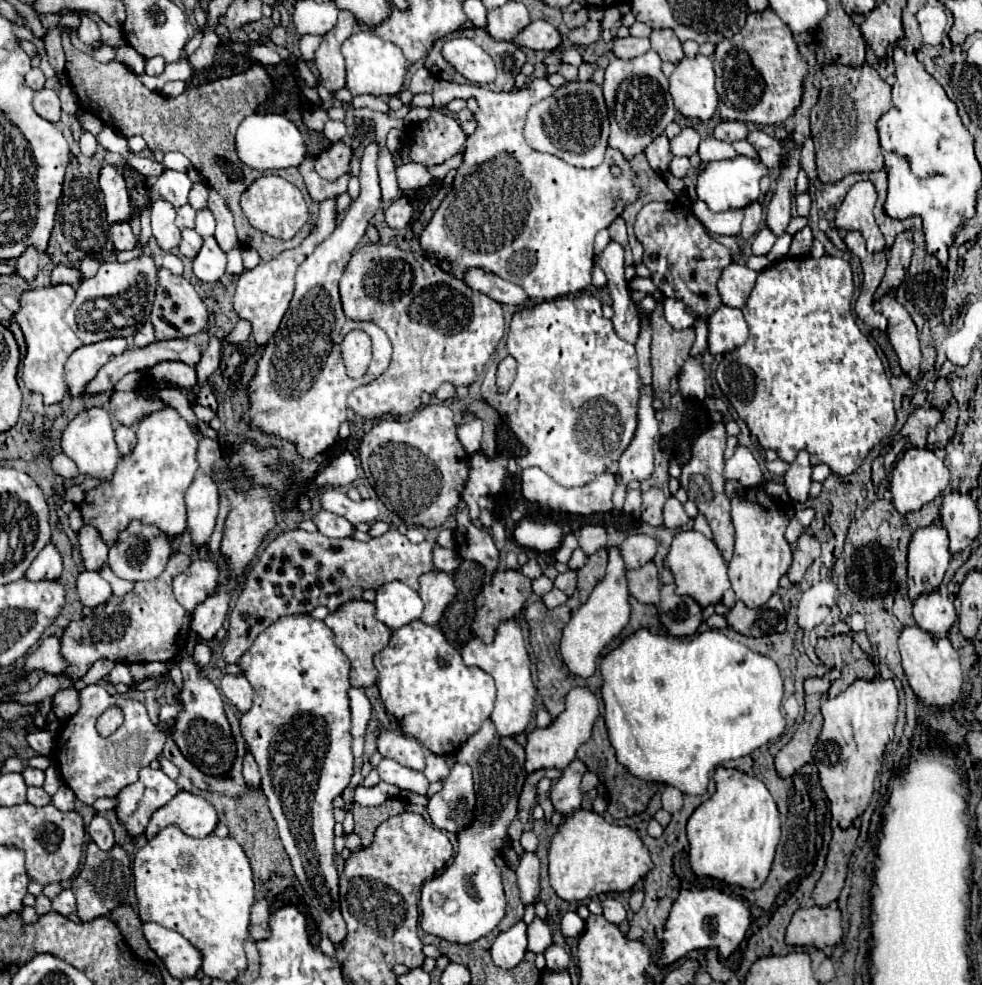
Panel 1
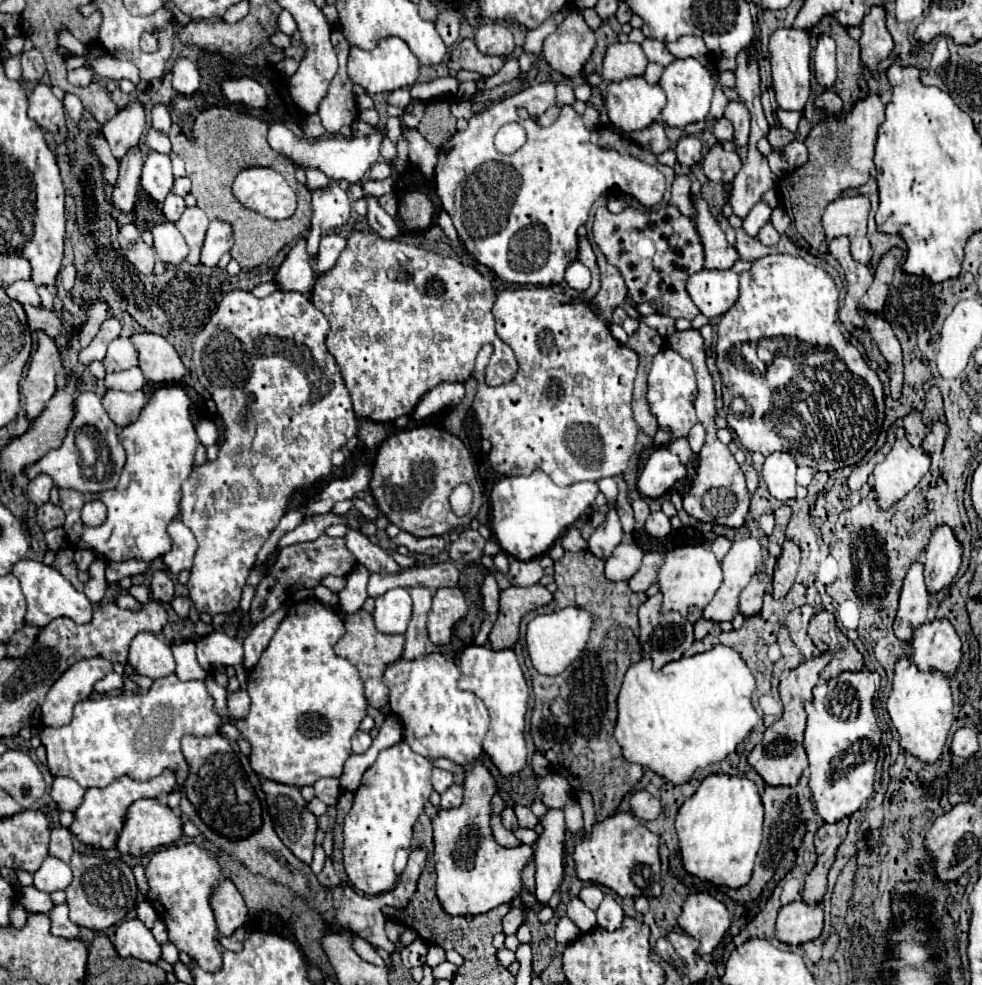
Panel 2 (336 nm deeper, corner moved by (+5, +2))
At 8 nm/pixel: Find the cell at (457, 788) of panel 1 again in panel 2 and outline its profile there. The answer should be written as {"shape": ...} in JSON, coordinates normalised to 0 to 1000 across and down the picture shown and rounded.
{"shape":[[[459,798],[457,802],[453,802],[449,806],[449,820],[457,822],[457,820],[465,820],[471,814],[471,800],[469,798]]]}

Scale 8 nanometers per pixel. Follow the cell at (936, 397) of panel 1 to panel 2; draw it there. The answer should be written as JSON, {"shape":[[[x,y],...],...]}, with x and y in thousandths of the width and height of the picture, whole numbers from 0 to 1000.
{"shape":[[[948,392],[942,400],[942,416],[938,418],[942,430],[950,430],[960,426],[960,406],[954,392]]]}

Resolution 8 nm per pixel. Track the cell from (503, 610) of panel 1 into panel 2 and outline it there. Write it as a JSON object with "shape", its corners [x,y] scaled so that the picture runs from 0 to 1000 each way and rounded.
{"shape":[[[518,595],[510,601],[510,619],[508,627],[498,644],[498,652],[502,660],[516,660],[529,650],[529,634],[531,627],[563,609],[563,603],[551,595]]]}

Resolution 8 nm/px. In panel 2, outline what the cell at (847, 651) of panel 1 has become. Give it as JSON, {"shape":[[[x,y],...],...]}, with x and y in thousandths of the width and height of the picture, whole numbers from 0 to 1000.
{"shape":[[[832,621],[826,627],[822,642],[836,662],[848,662],[848,670],[836,682],[838,690],[846,690],[860,680],[879,680],[879,666],[873,662],[869,652],[852,638],[850,625],[846,621]]]}

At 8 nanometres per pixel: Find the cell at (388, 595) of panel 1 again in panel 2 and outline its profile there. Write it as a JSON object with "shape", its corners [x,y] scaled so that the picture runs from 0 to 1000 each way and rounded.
{"shape":[[[400,597],[382,609],[382,636],[390,644],[412,644],[419,629],[419,605],[412,597]]]}

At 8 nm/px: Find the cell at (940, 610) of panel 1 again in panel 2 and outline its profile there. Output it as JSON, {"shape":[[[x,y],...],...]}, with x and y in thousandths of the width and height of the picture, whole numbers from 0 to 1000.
{"shape":[[[954,627],[946,634],[936,636],[930,648],[928,670],[938,682],[956,680],[968,688],[981,670],[979,648],[975,646],[968,631]]]}

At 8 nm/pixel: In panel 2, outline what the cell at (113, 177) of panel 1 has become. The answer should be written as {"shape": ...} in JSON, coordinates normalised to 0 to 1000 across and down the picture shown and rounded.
{"shape":[[[133,102],[105,128],[105,138],[109,140],[113,154],[119,160],[125,160],[125,156],[133,148],[140,148],[144,144],[144,138],[150,132],[150,128],[152,126],[148,106],[142,102]]]}

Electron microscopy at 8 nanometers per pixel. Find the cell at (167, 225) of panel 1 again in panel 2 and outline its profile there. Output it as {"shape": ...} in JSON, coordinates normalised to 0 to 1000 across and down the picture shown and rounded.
{"shape":[[[166,225],[166,227],[160,227],[154,236],[156,236],[156,244],[158,244],[156,250],[158,250],[164,266],[178,270],[178,268],[184,268],[190,262],[190,258],[192,258],[190,246],[182,238],[178,227]]]}

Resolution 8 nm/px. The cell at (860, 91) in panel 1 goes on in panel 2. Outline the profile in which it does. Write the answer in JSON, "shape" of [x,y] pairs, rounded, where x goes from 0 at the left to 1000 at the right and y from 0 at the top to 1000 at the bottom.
{"shape":[[[885,95],[881,102],[875,102],[869,112],[854,120],[834,124],[824,132],[820,140],[820,148],[824,154],[822,166],[810,171],[801,185],[803,185],[803,215],[808,215],[808,225],[820,246],[832,254],[834,258],[842,256],[842,246],[836,229],[836,219],[842,207],[854,201],[865,191],[875,191],[881,187],[889,173],[889,158],[891,158],[891,144],[893,144],[893,130],[901,122],[901,108],[893,95]]]}

